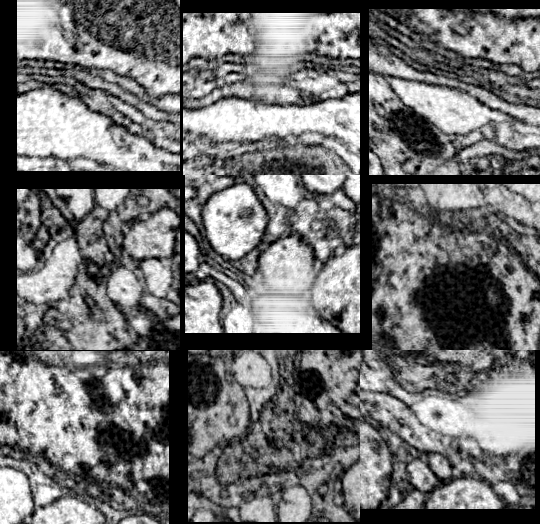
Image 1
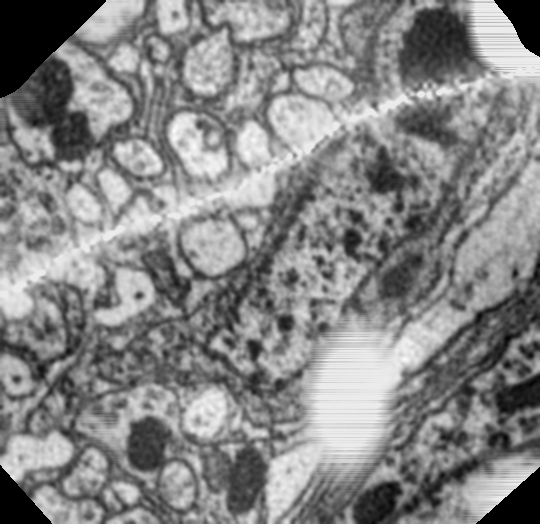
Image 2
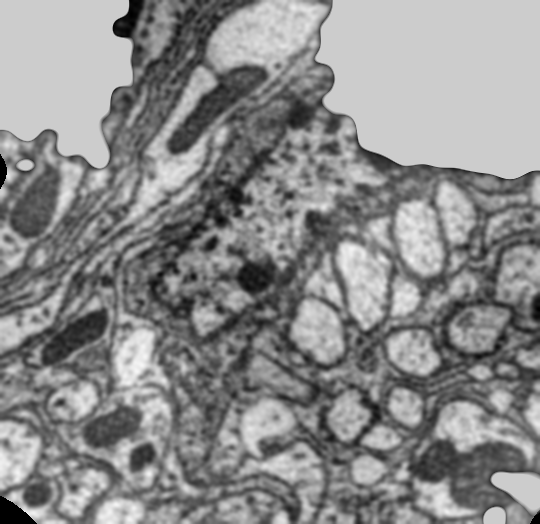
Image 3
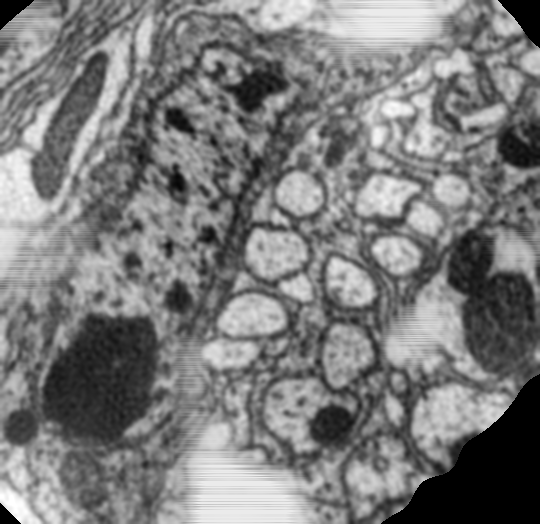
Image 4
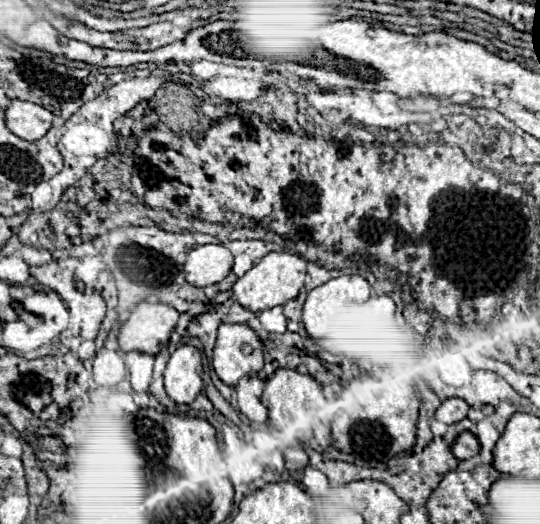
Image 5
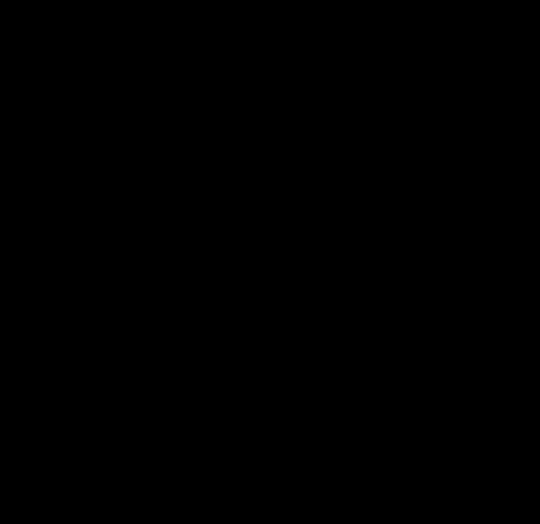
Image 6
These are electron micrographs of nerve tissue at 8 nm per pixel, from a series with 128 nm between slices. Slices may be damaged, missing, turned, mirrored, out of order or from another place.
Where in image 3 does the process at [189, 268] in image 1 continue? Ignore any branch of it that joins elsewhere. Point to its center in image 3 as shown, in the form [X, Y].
[405, 404]

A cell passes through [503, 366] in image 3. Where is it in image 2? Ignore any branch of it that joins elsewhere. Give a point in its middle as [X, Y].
[159, 48]

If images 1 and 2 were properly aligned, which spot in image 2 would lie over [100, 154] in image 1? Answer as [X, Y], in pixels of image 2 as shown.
[517, 191]

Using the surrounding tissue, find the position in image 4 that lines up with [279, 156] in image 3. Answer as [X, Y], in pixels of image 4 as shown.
[153, 196]

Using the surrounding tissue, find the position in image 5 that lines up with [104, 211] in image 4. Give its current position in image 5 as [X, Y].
[368, 141]

